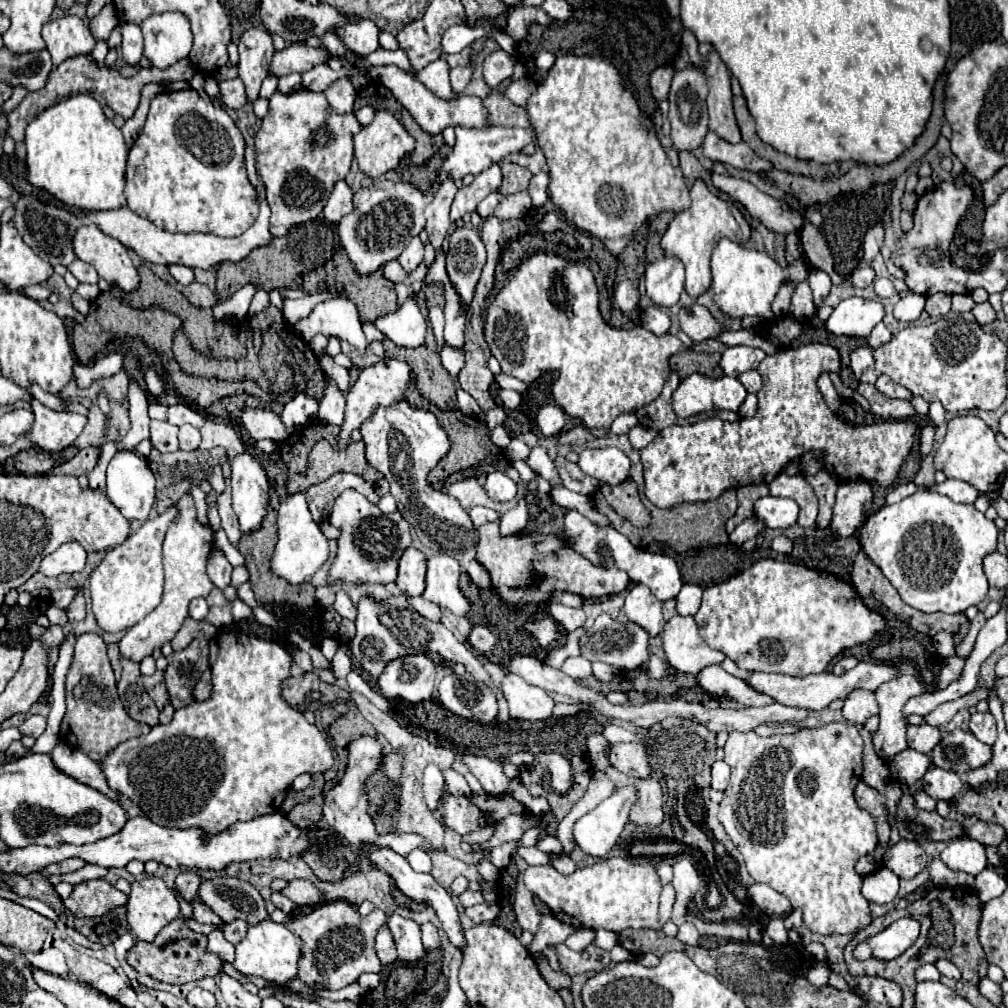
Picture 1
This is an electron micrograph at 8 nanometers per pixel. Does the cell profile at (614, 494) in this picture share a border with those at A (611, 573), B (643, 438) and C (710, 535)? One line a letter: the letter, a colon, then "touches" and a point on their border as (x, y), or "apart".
A: apart
B: apart
C: touches (623, 516)

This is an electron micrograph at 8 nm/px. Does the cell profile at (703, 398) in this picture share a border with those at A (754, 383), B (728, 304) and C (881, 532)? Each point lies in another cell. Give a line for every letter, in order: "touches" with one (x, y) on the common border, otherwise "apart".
A: touches (742, 384)
B: apart
C: apart

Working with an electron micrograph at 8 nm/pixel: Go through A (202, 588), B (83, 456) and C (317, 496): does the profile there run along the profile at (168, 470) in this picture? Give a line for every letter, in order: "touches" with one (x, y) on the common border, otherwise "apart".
A: touches (181, 496)
B: apart
C: apart

